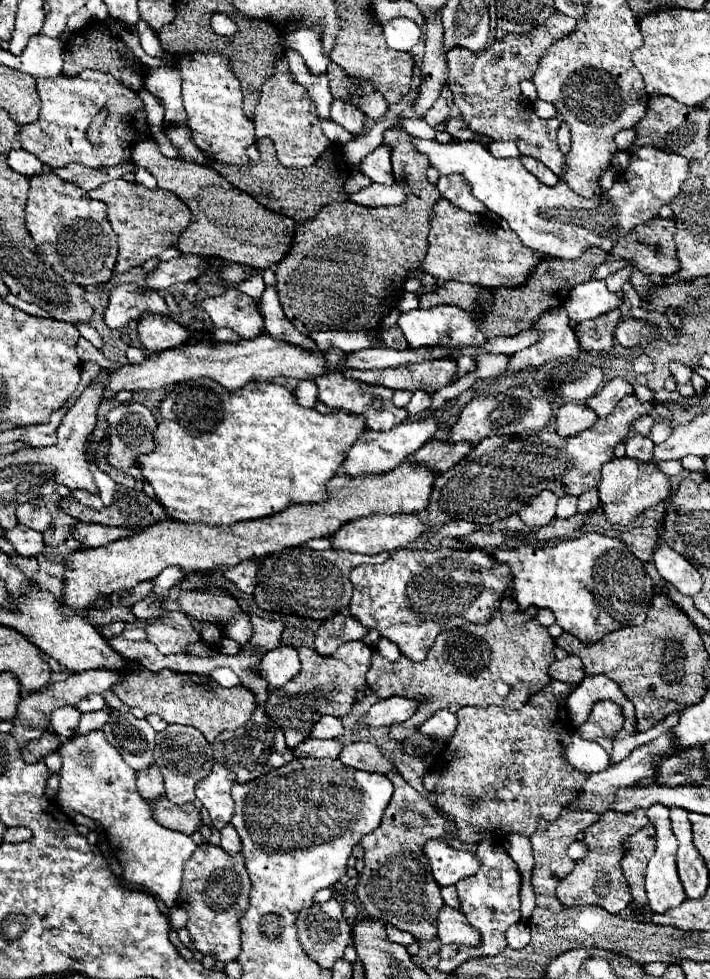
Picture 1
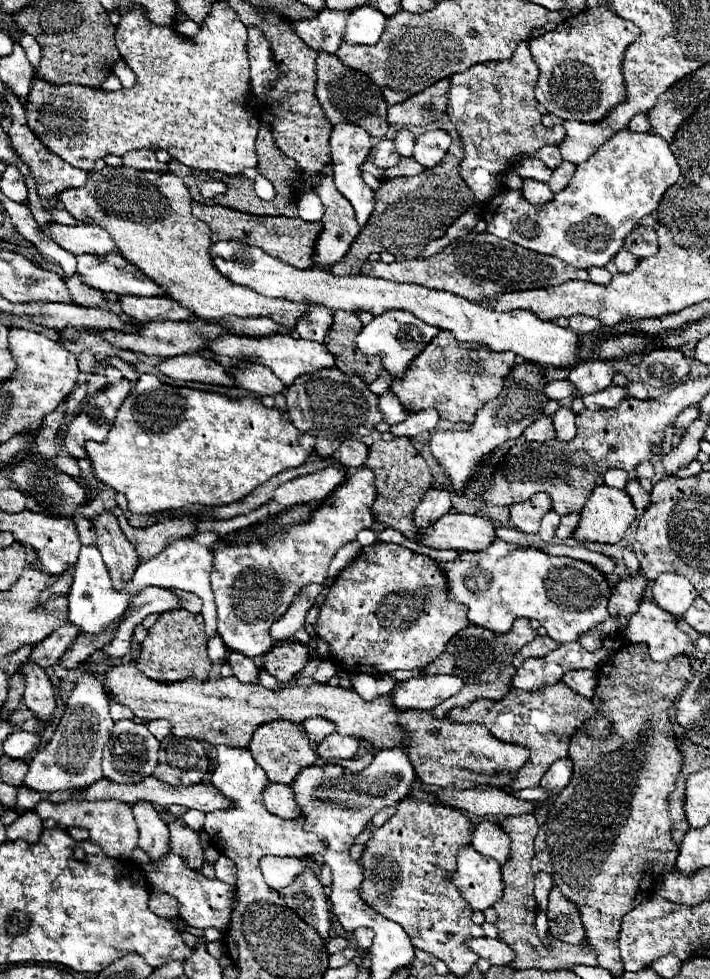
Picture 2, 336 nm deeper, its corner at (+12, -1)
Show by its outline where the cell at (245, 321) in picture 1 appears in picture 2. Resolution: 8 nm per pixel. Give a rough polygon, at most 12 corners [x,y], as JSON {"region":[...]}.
{"region":[[120,296],[136,322],[190,320],[194,314],[168,296]]}

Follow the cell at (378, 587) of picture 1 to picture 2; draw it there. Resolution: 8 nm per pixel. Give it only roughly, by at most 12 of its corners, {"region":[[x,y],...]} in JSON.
{"region":[[378,540],[314,624],[348,674],[420,670],[470,626],[426,554]]}

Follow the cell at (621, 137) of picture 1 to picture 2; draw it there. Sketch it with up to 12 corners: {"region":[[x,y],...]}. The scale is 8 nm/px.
{"region":[[636,114],[628,130],[650,132],[648,116]]}

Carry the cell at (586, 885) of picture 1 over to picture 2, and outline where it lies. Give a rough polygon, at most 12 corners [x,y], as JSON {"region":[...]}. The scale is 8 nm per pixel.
{"region":[[560,888],[550,890],[550,932],[582,944],[586,930],[580,908]]}

